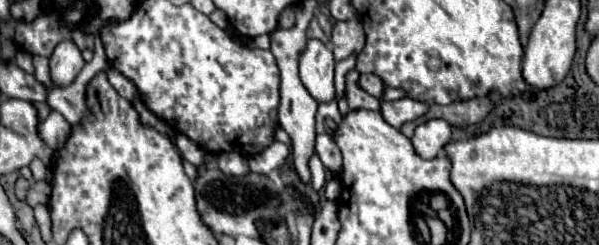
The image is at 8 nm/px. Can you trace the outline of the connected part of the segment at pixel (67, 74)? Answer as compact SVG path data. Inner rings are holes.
M67 39L67 41L61 41L53 55L49 57L49 67L51 67L51 79L53 79L53 85L57 87L65 87L69 83L73 83L73 79L77 77L77 73L83 69L85 61L81 57L81 51L79 47L75 45L75 41Z

